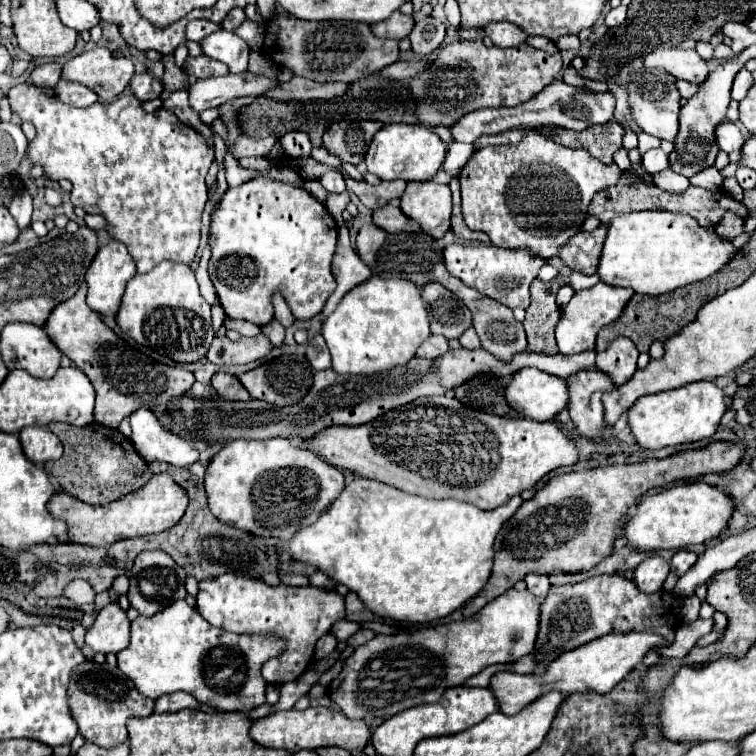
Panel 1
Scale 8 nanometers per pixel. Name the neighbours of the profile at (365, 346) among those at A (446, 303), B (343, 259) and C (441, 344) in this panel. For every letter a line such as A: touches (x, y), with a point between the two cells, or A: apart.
A: touches (426, 309)
B: touches (345, 294)
C: touches (421, 344)

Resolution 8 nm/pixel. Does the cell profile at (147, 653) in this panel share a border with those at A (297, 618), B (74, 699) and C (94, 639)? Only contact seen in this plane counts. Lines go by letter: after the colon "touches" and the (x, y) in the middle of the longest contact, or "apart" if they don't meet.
A: touches (249, 634)
B: touches (134, 683)
C: touches (129, 641)

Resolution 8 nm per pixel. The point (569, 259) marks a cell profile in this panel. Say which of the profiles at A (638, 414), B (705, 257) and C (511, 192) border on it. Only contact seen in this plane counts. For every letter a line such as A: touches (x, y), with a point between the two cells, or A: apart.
A: apart
B: touches (602, 248)
C: touches (561, 247)

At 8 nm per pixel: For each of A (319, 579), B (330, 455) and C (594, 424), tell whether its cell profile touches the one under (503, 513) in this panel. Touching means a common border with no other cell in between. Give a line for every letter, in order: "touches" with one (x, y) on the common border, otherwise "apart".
A: touches (326, 573)
B: touches (431, 497)
C: apart

